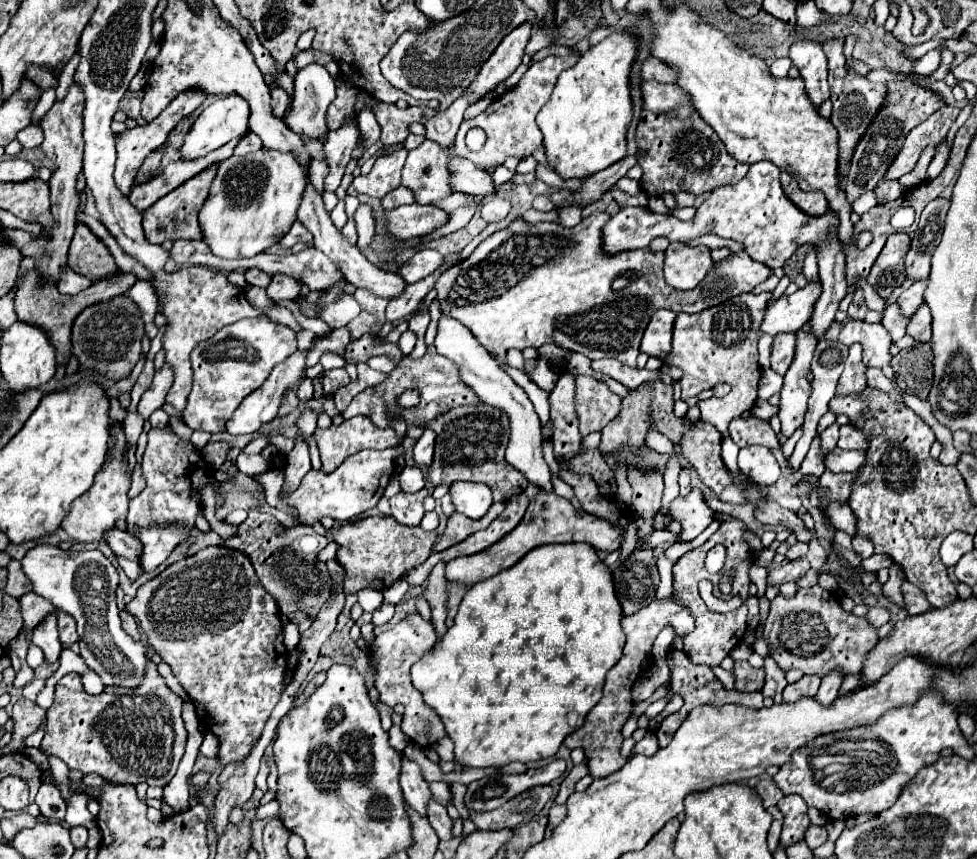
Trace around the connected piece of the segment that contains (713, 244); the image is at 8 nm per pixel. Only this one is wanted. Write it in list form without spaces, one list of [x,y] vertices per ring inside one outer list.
[[[703,235],[703,237],[697,237],[697,239],[693,239],[693,241],[685,241],[687,245],[705,245],[705,247],[709,247],[709,249],[717,249],[717,247],[727,247],[727,249],[731,249],[731,251],[739,251],[741,247],[739,247],[739,243],[735,243],[735,241],[731,241],[731,239],[719,239],[719,237],[715,237],[715,235]]]

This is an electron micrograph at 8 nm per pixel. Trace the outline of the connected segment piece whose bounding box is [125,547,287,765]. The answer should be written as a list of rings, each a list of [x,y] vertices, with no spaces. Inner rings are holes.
[[[207,547],[197,555],[169,565],[159,577],[141,585],[135,599],[125,605],[125,611],[137,619],[153,651],[161,655],[177,681],[187,689],[199,723],[219,737],[221,747],[217,759],[223,765],[245,759],[253,743],[261,737],[269,713],[281,699],[285,689],[283,673],[287,667],[277,601],[263,589],[251,561],[235,549]]]

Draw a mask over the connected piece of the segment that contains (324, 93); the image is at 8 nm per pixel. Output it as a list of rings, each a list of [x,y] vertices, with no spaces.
[[[307,65],[303,67],[295,79],[293,79],[293,101],[289,103],[287,107],[287,113],[283,117],[285,125],[293,131],[293,133],[299,133],[299,135],[305,135],[313,141],[325,141],[327,139],[327,133],[329,133],[329,127],[327,127],[327,121],[325,121],[325,115],[327,115],[327,109],[329,105],[333,103],[333,97],[335,97],[335,79],[327,73],[327,69],[323,65]]]

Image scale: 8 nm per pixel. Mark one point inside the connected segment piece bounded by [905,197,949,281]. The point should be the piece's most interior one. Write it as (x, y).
(918, 261)

